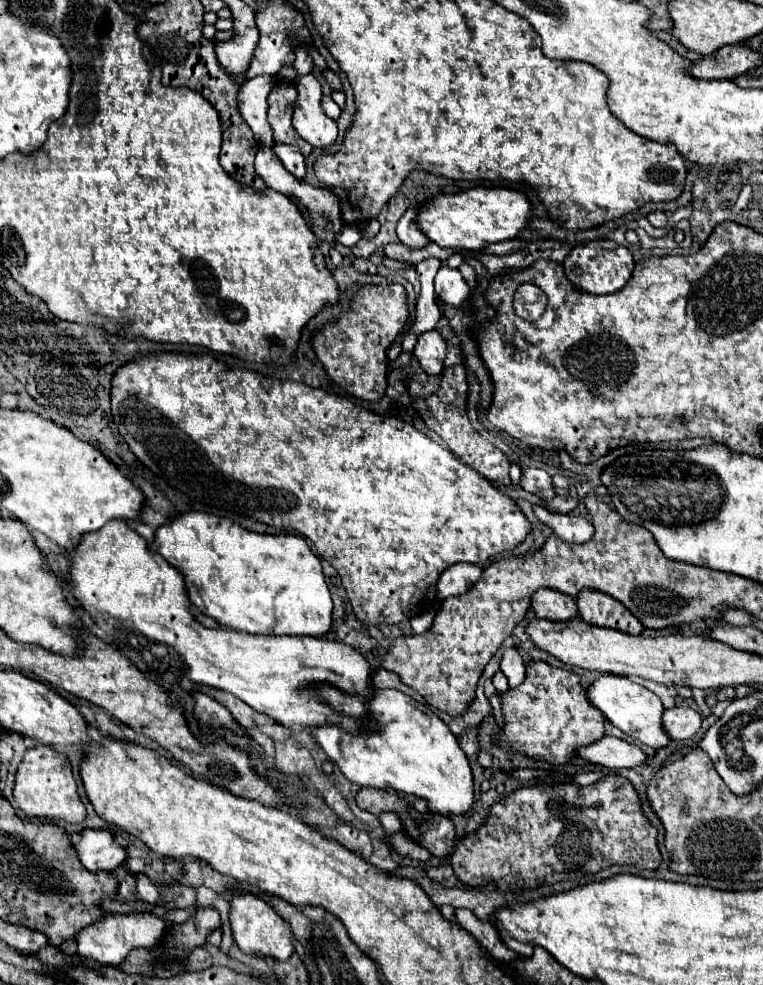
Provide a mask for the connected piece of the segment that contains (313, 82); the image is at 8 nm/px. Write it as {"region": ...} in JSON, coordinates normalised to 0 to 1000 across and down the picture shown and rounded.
{"region":[[[401,75],[401,77],[388,77],[385,87],[391,91],[385,118],[383,118],[385,132],[409,150],[433,148],[443,138],[443,128],[433,118],[427,118],[427,114],[419,108],[422,102],[419,83],[409,75]]]}

